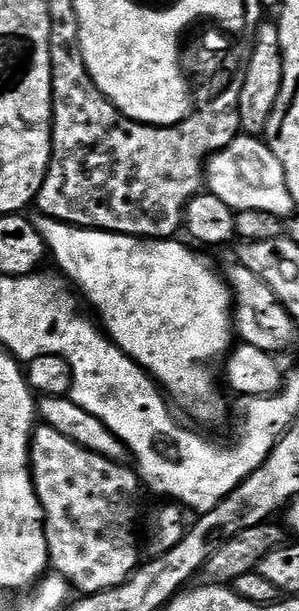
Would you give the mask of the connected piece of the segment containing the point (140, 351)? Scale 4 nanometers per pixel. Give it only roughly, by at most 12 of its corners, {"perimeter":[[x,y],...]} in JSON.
{"perimeter":[[34,229],[109,340],[196,423],[231,290],[179,238]]}

